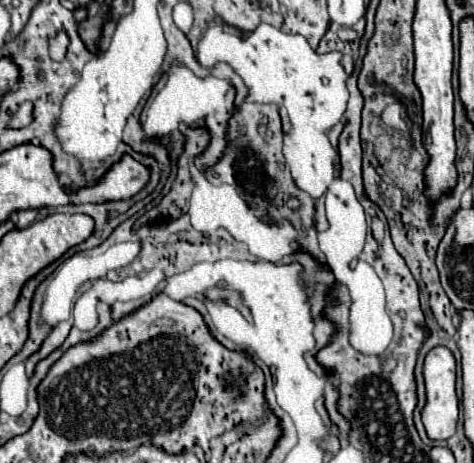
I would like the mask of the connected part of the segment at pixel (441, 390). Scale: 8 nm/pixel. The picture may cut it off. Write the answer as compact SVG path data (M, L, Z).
M435 346L429 350L425 358L425 386L427 386L427 404L423 408L423 424L427 430L427 436L431 440L447 440L455 434L457 428L457 394L455 394L455 358L453 352L445 346Z

